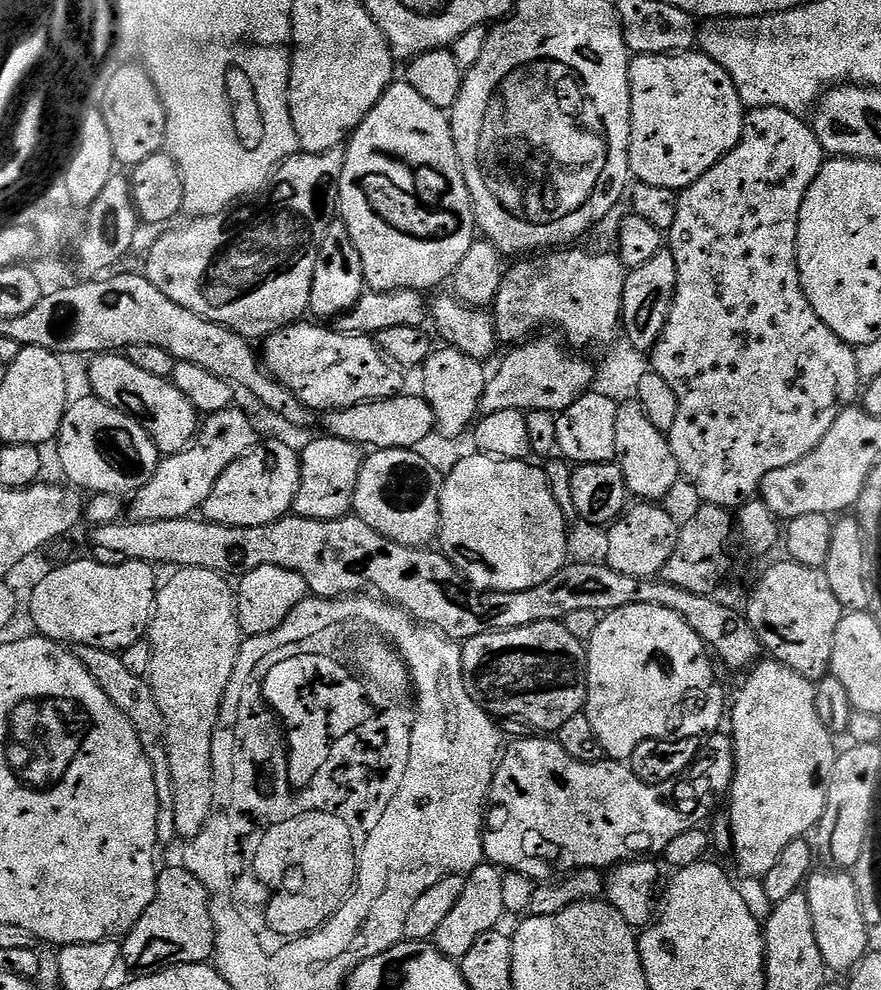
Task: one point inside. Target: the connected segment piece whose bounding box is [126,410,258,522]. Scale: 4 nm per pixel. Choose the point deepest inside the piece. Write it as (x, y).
(183, 480)

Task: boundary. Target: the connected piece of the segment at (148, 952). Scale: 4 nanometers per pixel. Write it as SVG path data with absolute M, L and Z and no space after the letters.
M177 866L168 868L156 877L156 893L154 902L146 906L142 918L127 932L122 940L122 964L126 969L133 968L136 974L151 974L162 968L174 966L186 966L187 964L207 964L216 955L216 931L214 930L214 918L210 910L210 897L206 886L194 878L187 868Z

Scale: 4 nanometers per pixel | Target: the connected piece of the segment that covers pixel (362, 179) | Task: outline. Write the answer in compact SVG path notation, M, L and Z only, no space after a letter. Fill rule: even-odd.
M393 82L382 94L382 98L366 114L366 118L356 127L344 148L344 165L340 179L340 198L338 201L338 216L344 221L346 230L350 230L350 238L354 238L354 246L358 246L358 258L362 258L364 283L373 292L389 292L390 290L414 290L424 292L428 288L436 288L440 283L451 281L454 270L458 270L458 262L462 262L466 250L470 250L473 240L477 239L476 213L472 210L470 190L466 186L466 178L462 174L462 166L458 162L458 150L454 146L451 119L445 109L430 106L414 86L407 82Z

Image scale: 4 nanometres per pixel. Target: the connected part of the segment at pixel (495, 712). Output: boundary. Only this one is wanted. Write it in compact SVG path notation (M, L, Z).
M551 620L522 626L514 630L487 632L463 641L464 681L474 698L493 717L517 716L533 724L540 734L559 733L562 722L585 711L588 703L588 649L585 641L574 638L563 623Z

